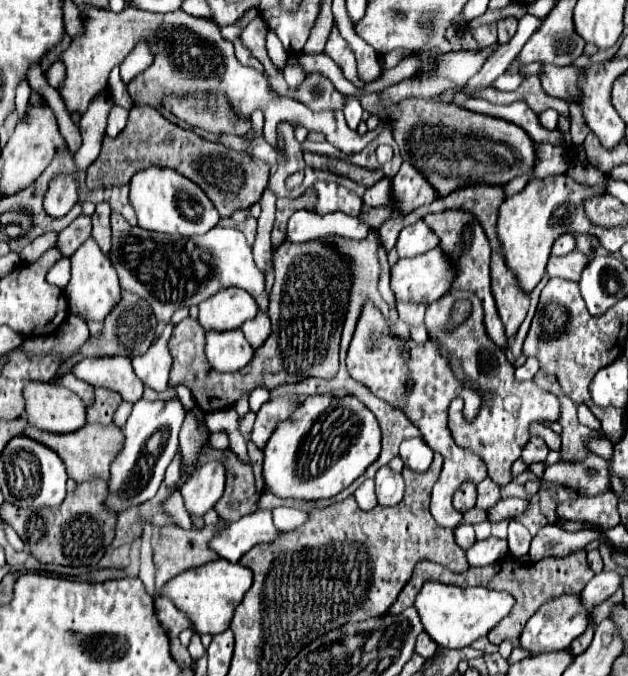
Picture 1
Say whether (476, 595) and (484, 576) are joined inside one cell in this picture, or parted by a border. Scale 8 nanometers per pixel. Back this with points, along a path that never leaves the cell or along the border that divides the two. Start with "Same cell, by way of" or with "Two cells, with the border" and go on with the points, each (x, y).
Two cells, with the border (451, 585), (457, 585), (460, 587), (484, 586), (485, 588), (506, 592), (507, 594)

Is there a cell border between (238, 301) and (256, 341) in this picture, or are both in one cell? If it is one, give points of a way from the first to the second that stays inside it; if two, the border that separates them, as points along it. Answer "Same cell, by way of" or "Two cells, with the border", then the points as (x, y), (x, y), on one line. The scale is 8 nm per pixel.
Two cells, with the border (240, 329), (240, 327), (245, 322), (248, 322), (250, 319), (255, 318), (255, 316), (260, 311)

